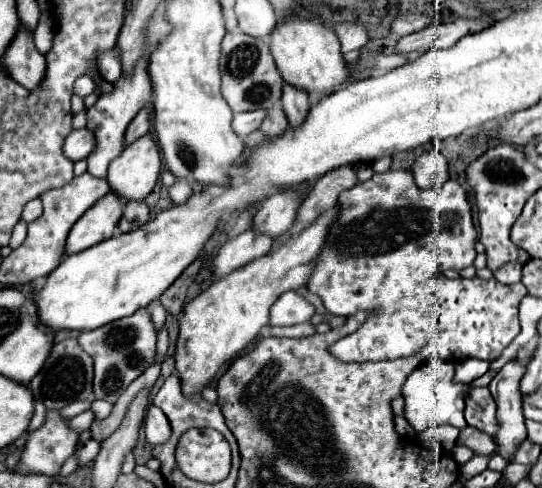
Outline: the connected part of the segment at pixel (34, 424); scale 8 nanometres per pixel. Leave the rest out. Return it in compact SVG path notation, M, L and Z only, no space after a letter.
M41 401L34 402L34 415L29 423L28 432L35 431L40 428L45 422L47 409Z

